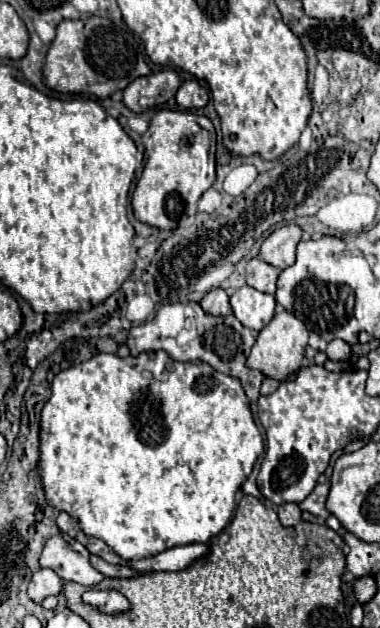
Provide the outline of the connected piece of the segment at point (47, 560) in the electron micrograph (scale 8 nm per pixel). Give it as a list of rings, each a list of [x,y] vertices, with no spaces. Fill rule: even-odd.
[[[66,534],[52,536],[40,556],[42,568],[52,568],[64,582],[78,582],[84,586],[94,586],[104,580],[90,564],[90,552],[84,544],[76,542]]]

